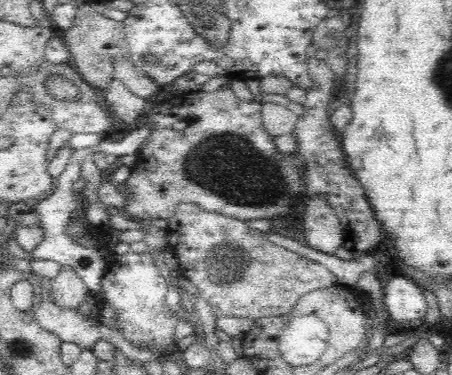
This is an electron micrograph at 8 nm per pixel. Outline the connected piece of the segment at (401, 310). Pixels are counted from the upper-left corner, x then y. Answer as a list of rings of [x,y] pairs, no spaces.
[[[403,275],[385,280],[383,299],[394,324],[425,319],[428,304],[422,291],[420,285]]]

